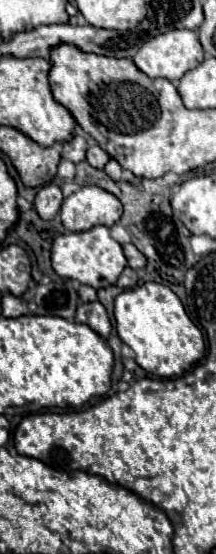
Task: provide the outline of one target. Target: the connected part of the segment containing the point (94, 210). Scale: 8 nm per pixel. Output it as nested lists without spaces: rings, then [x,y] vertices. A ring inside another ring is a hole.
[[[84,185],[64,199],[60,217],[68,231],[88,231],[96,225],[112,227],[122,217],[122,203],[98,185]]]

